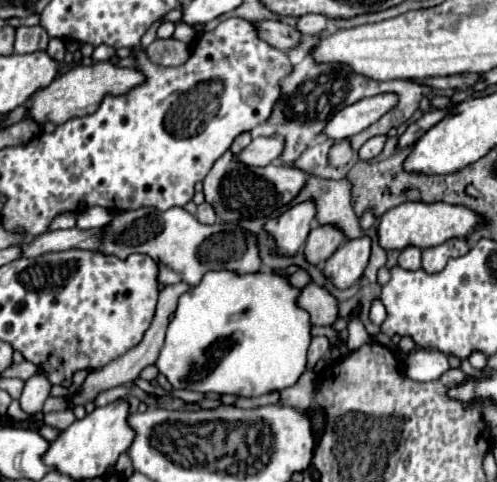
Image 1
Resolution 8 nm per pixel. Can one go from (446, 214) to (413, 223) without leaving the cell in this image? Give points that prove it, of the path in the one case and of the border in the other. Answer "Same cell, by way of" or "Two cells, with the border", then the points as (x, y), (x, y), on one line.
Same cell, by way of (429, 218)

